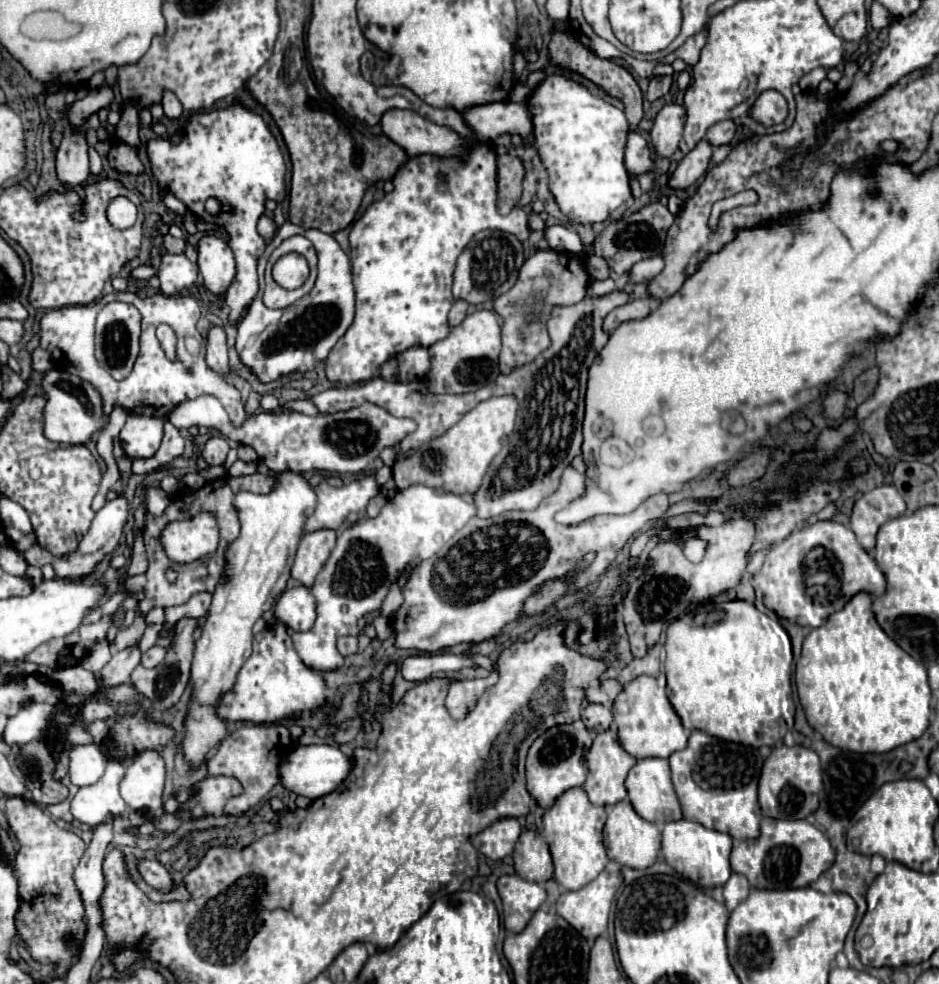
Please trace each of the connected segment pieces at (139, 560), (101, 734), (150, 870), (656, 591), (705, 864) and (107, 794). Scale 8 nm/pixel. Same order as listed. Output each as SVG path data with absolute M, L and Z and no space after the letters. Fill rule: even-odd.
M138 534L138 536L136 536L136 542L134 542L134 548L132 548L130 564L128 564L128 568L126 568L126 578L128 578L128 576L142 574L146 568L148 568L148 558L146 558L146 550L144 550L142 538L140 538L140 534Z
M90 722L90 724L86 726L88 734L92 734L92 738L94 738L94 742L96 742L96 744L100 744L100 742L106 738L108 728L110 728L110 724L108 724L108 722Z
M140 860L138 862L138 872L142 874L142 878L158 888L158 890L168 890L172 886L172 880L170 880L170 874L168 870L160 864L160 862L150 862L150 860Z
M734 516L722 526L700 526L700 538L708 542L702 562L694 564L684 558L684 550L680 550L676 542L660 542L648 556L654 566L650 582L632 594L628 590L622 602L622 616L634 658L644 658L658 642L664 626L668 626L674 618L690 612L698 604L734 588L740 582L742 572L750 560L748 550L754 542L754 522Z
M676 820L676 822L668 822L662 830L662 856L666 864L702 888L724 886L728 882L732 874L728 862L730 850L732 850L732 838L728 834L708 830L698 822Z
M110 760L104 776L86 788L80 788L70 802L72 816L86 824L102 824L108 818L120 818L128 810L124 798L118 792L120 780L124 778L124 766L118 760Z

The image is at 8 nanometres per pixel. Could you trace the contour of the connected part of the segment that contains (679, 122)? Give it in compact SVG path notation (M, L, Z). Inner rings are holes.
M666 104L652 126L652 144L658 158L672 156L678 150L678 142L682 140L684 132L684 118L686 110L680 104Z

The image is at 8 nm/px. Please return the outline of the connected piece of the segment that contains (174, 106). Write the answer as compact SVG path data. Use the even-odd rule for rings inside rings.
M164 92L164 98L162 98L162 108L164 108L164 114L170 118L170 120L178 120L184 112L184 108L180 106L180 100L176 96L172 96L172 92L166 96Z

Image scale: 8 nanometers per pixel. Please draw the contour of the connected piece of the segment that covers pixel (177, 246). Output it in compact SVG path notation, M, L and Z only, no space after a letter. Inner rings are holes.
M164 234L164 248L170 254L182 254L184 252L184 240L182 238L174 238L170 234Z

